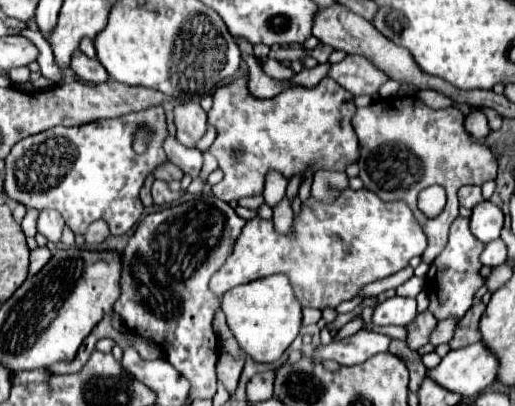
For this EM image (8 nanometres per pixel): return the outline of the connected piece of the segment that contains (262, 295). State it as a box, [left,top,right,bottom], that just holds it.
[222,274,302,362]

